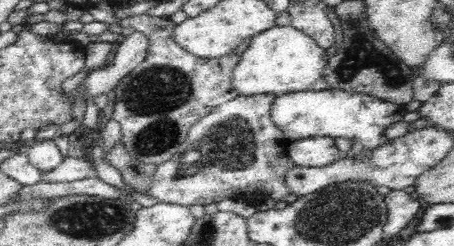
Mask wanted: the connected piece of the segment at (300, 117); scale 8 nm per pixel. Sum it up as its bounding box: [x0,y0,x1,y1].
[272,88,406,163]

